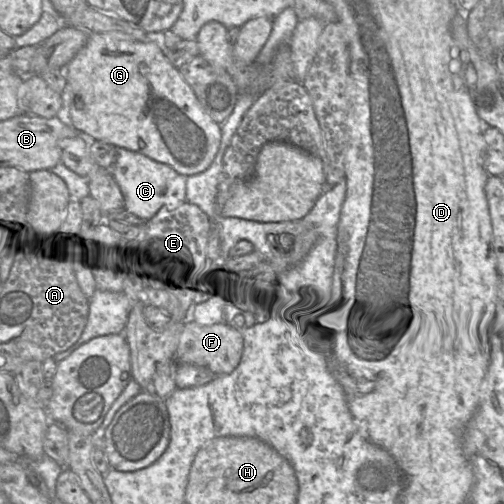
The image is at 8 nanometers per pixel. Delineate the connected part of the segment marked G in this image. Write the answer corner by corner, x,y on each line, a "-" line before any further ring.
89,33
85,46
74,56
65,67
66,87
61,93
69,110
69,124
79,135
88,139
98,140
113,145
116,148
124,148
147,156
148,158
172,167
177,173
189,177
205,171
213,162
221,141
221,125
216,123
202,108
194,91
165,57
164,48
158,37
147,41
138,41
130,36
117,33

